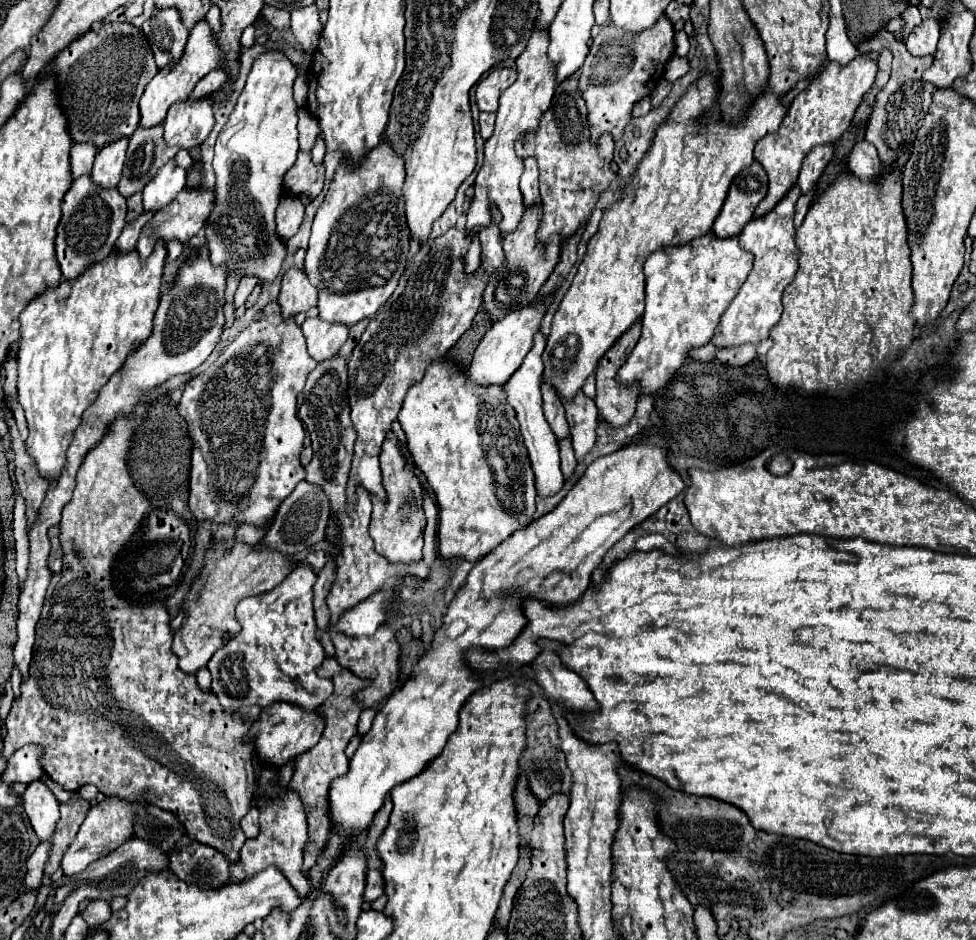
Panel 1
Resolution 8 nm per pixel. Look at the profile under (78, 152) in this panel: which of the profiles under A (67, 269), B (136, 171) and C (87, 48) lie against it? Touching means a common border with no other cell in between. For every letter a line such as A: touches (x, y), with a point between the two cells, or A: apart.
A: touches (82, 175)
B: apart
C: touches (88, 141)

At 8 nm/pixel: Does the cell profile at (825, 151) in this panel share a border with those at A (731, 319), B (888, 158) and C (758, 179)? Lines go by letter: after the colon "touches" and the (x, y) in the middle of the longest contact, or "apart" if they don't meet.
A: touches (799, 187)
B: apart
C: apart

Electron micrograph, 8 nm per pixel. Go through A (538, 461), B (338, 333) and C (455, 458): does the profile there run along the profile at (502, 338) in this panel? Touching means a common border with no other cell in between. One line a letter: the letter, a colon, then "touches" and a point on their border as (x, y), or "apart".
A: touches (523, 359)
B: apart
C: touches (481, 384)

